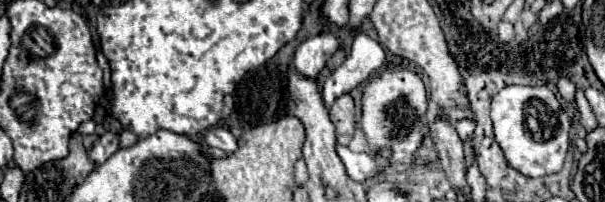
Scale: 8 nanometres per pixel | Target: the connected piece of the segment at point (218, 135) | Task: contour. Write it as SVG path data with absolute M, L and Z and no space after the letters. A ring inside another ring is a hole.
M211 127L209 131L205 131L205 143L209 147L219 147L225 153L237 151L237 139L225 127Z

